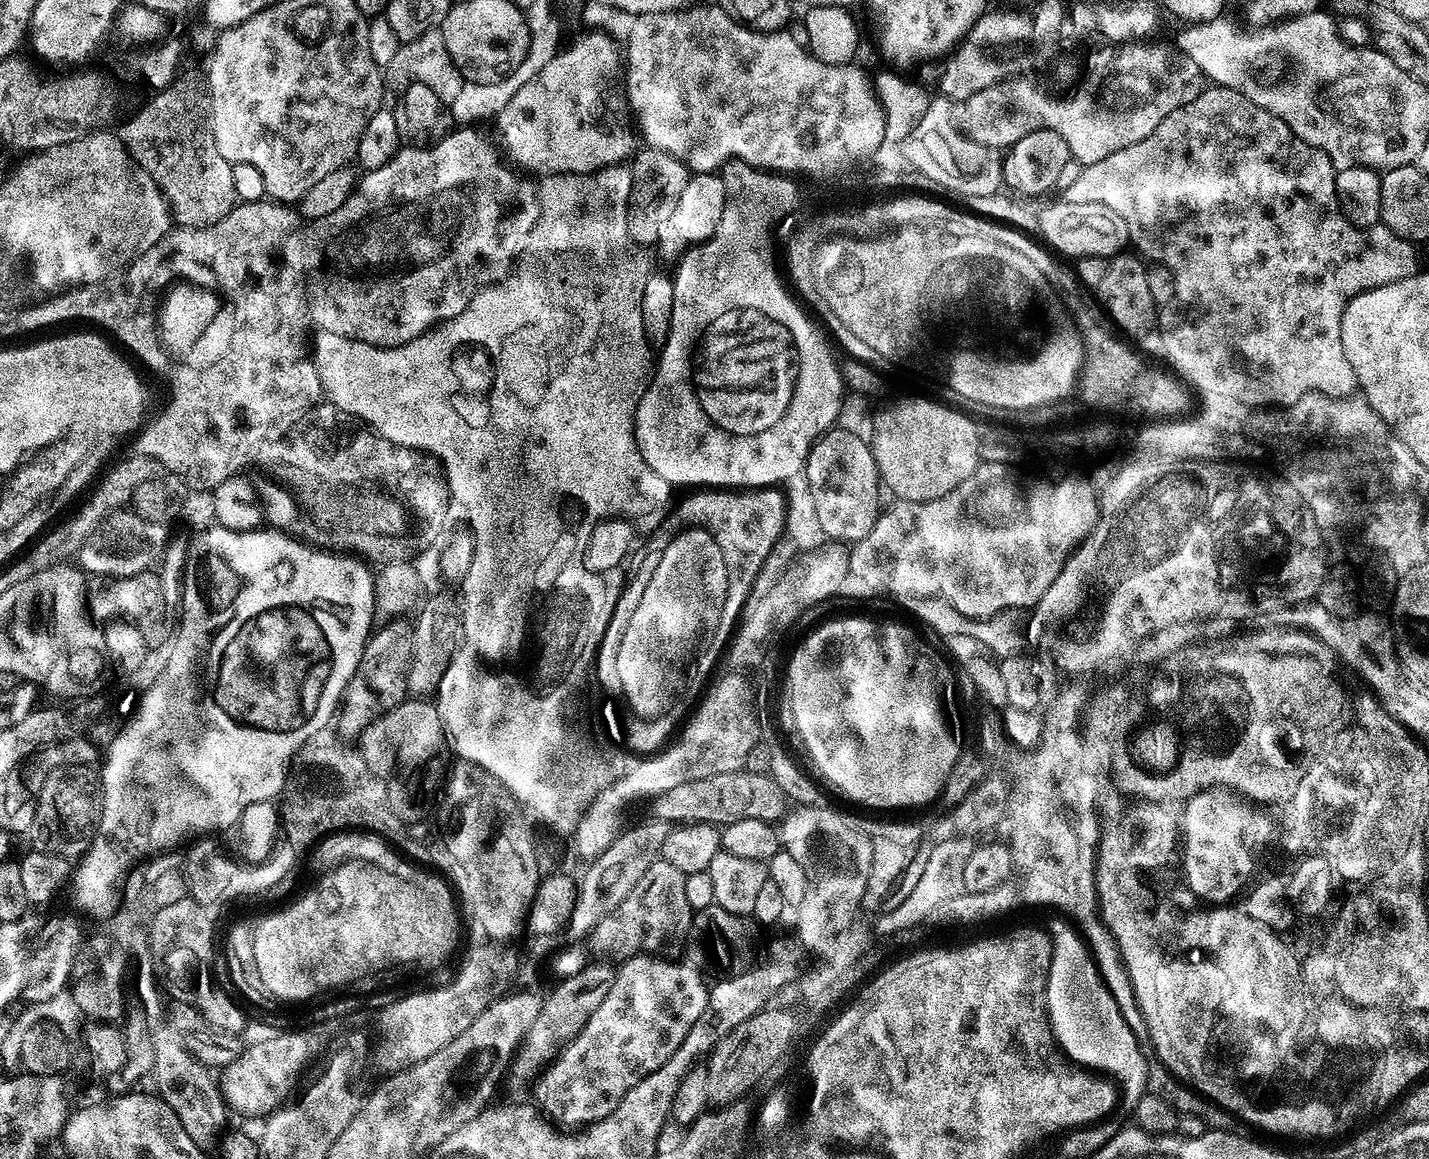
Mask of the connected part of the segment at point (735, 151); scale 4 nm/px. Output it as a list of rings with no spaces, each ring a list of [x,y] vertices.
[[[715,3],[708,4],[705,8],[687,8],[687,6],[681,7],[675,12],[655,12],[654,14],[646,14],[645,16],[637,16],[631,21],[632,29],[628,32],[628,52],[626,48],[626,95],[628,97],[628,107],[630,109],[631,115],[634,117],[635,127],[644,135],[643,143],[650,148],[657,148],[662,150],[666,154],[670,154],[674,158],[678,158],[684,164],[688,165],[689,173],[695,174],[697,172],[716,172],[721,169],[723,164],[727,162],[731,157],[736,157],[742,162],[751,164],[753,168],[759,168],[761,170],[771,170],[776,174],[796,174],[792,172],[797,172],[797,174],[803,174],[807,169],[818,169],[819,166],[823,167],[831,163],[836,162],[836,159],[824,150],[832,143],[832,132],[836,132],[839,135],[839,125],[838,121],[842,116],[844,106],[842,106],[842,98],[840,95],[843,91],[843,85],[837,85],[836,82],[839,79],[843,79],[844,68],[840,64],[827,64],[826,62],[820,61],[816,56],[812,55],[808,51],[807,47],[798,45],[790,38],[790,34],[787,30],[781,30],[778,32],[758,32],[754,28],[749,28],[740,23],[740,21],[733,18],[730,14],[726,14],[726,10],[722,7],[717,6]]]

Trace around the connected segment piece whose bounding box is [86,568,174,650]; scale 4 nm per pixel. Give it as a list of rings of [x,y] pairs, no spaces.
[[[152,568],[144,569],[134,575],[117,577],[95,577],[87,585],[88,611],[92,613],[94,620],[108,622],[115,615],[123,615],[132,621],[137,629],[142,632],[142,638],[150,650],[156,650],[171,641],[174,634],[174,626],[170,624],[170,604],[164,598],[161,575]]]

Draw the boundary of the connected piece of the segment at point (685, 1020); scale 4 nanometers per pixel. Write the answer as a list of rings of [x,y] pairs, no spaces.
[[[641,954],[631,956],[630,959],[623,961],[615,969],[616,977],[610,986],[610,994],[606,994],[606,998],[602,998],[602,1006],[598,1006],[598,1010],[594,1010],[594,1014],[590,1014],[590,1018],[586,1022],[586,1026],[582,1026],[579,1034],[572,1041],[560,1049],[558,1055],[551,1061],[551,1064],[545,1069],[543,1076],[539,1079],[538,1092],[536,1094],[535,1103],[549,1117],[555,1121],[564,1123],[566,1126],[587,1126],[595,1124],[596,1121],[606,1118],[618,1106],[618,1102],[622,1102],[622,1098],[634,1086],[638,1086],[638,1082],[642,1082],[642,1078],[646,1078],[650,1074],[654,1074],[654,1070],[658,1070],[664,1065],[670,1056],[674,1054],[674,1050],[678,1050],[678,1046],[682,1046],[682,1038],[686,1038],[686,1034],[690,1034],[690,1026],[694,1026],[694,1022],[698,1022],[705,1015],[708,1006],[708,990],[709,985],[704,984],[704,980],[691,968],[688,964],[675,964],[672,960],[659,960],[661,957],[656,954]]]

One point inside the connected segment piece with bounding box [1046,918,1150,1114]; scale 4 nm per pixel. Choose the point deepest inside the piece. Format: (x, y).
(1090, 1030)

